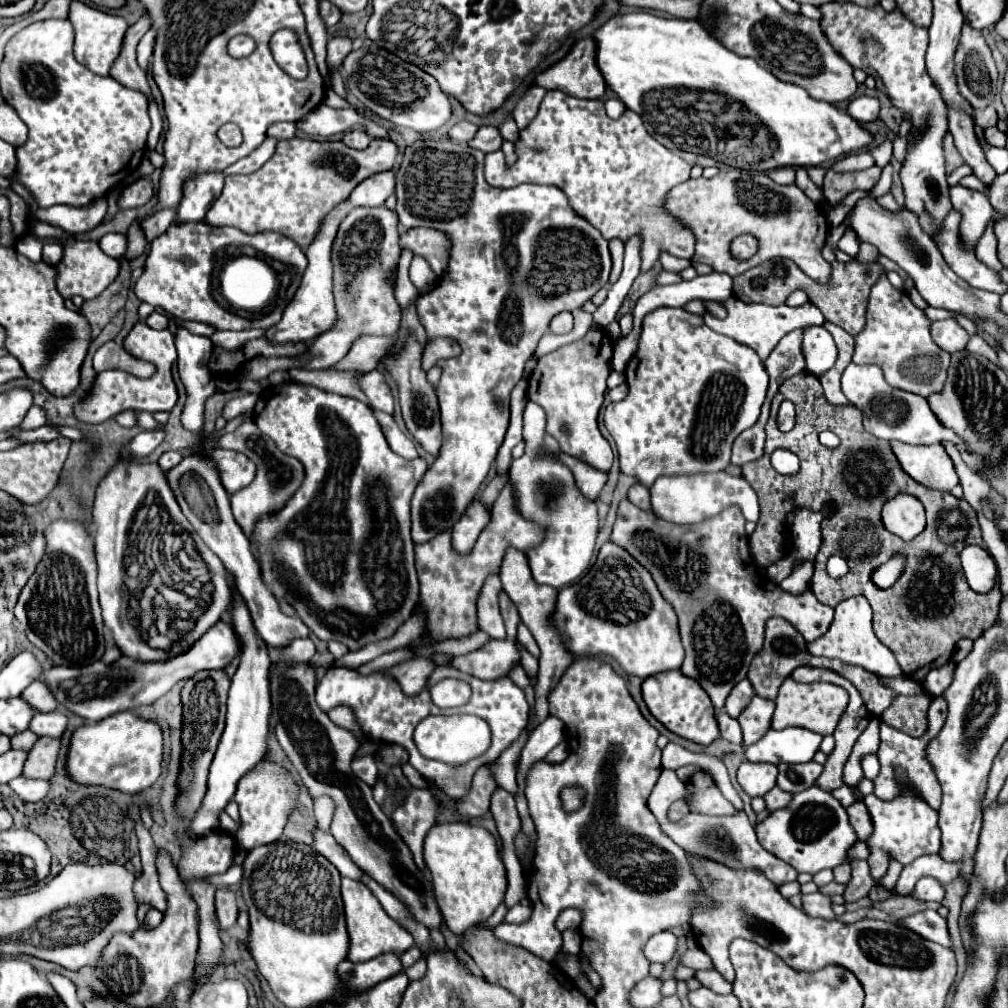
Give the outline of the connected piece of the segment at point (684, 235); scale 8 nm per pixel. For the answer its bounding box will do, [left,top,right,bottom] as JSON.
[485,91,695,271]

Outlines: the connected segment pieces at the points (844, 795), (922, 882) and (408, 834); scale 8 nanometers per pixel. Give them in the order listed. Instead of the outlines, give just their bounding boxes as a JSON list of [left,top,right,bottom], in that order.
[[833,785,859,807],[911,877,945,903],[393,789,441,871]]

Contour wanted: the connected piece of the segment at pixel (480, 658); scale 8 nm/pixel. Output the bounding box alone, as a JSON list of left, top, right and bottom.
[449,593,521,681]

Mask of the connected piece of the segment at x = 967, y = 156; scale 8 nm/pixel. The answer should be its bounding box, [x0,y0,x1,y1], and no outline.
[947,109,995,185]

